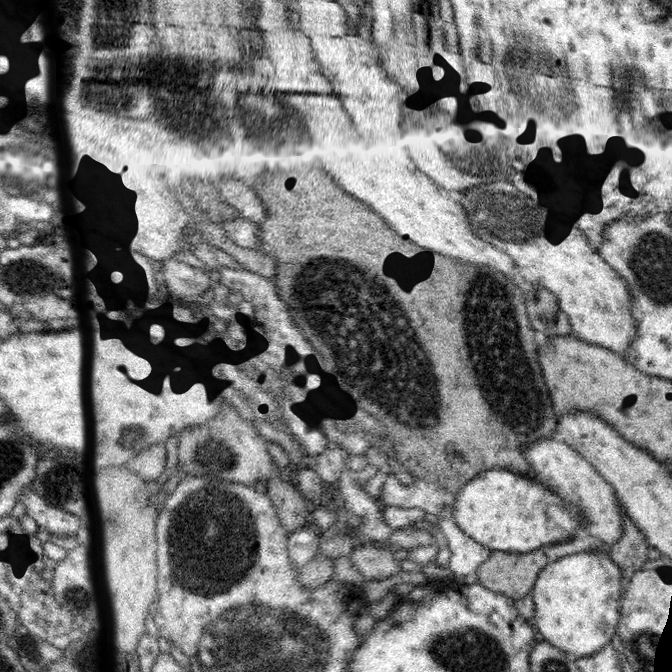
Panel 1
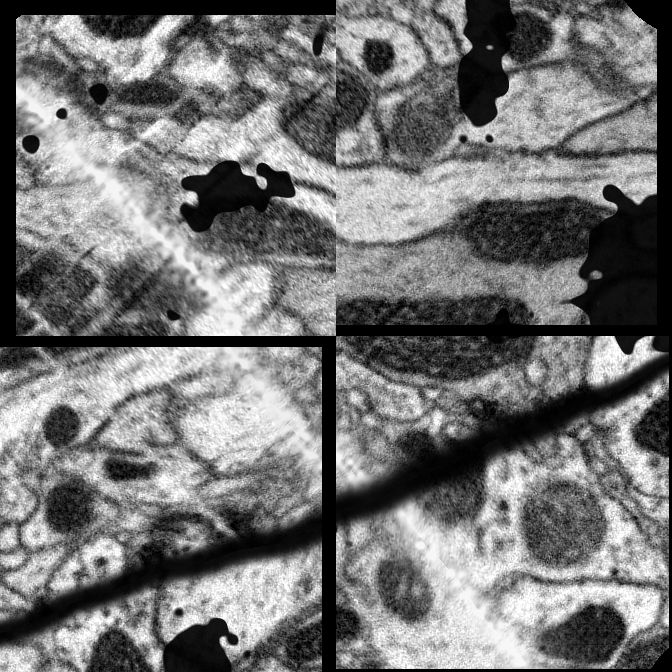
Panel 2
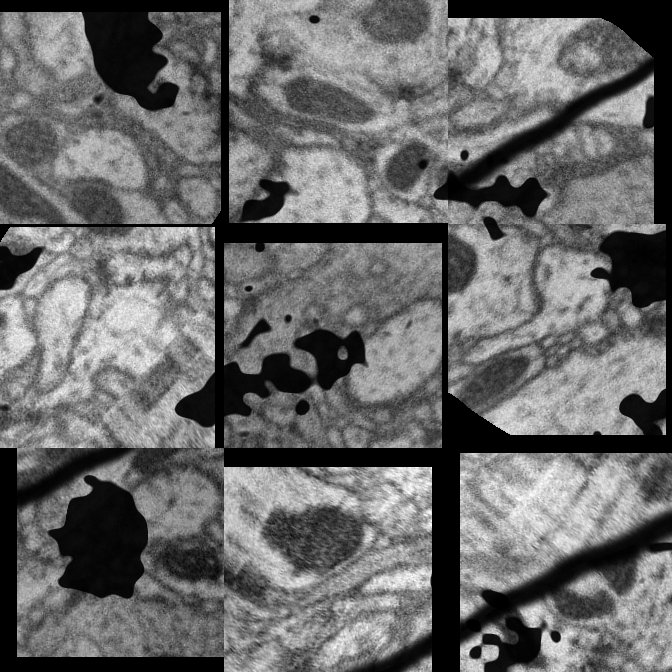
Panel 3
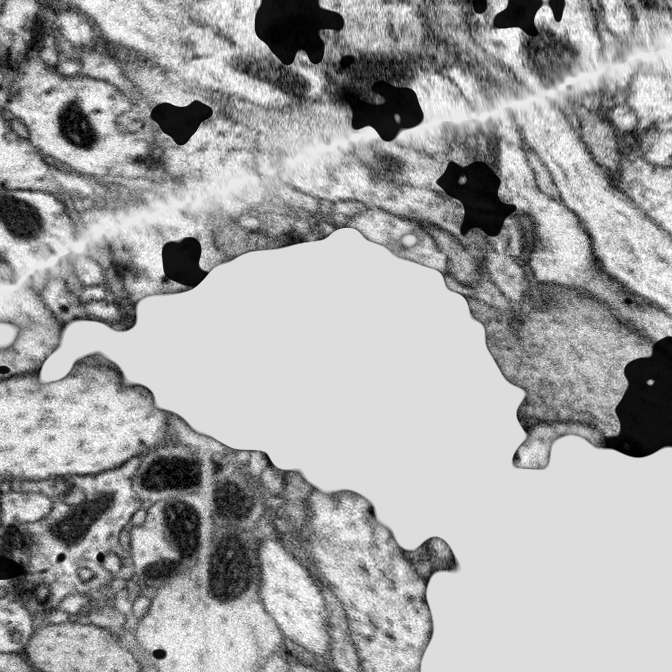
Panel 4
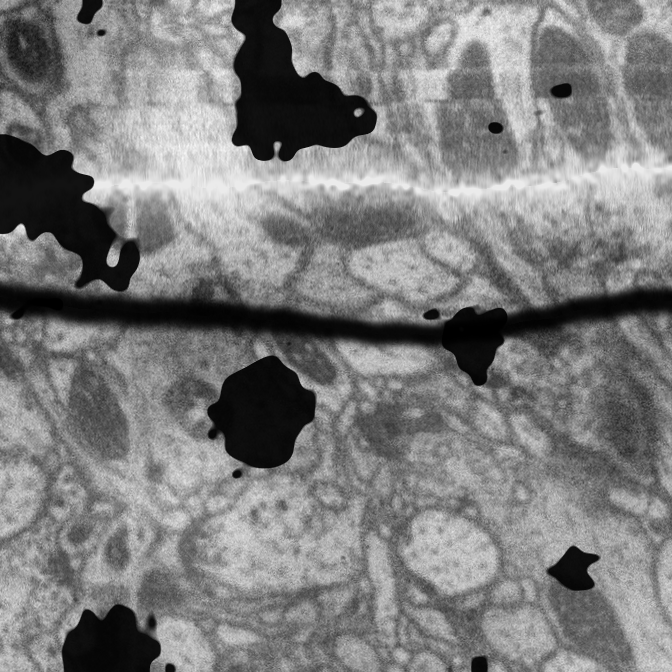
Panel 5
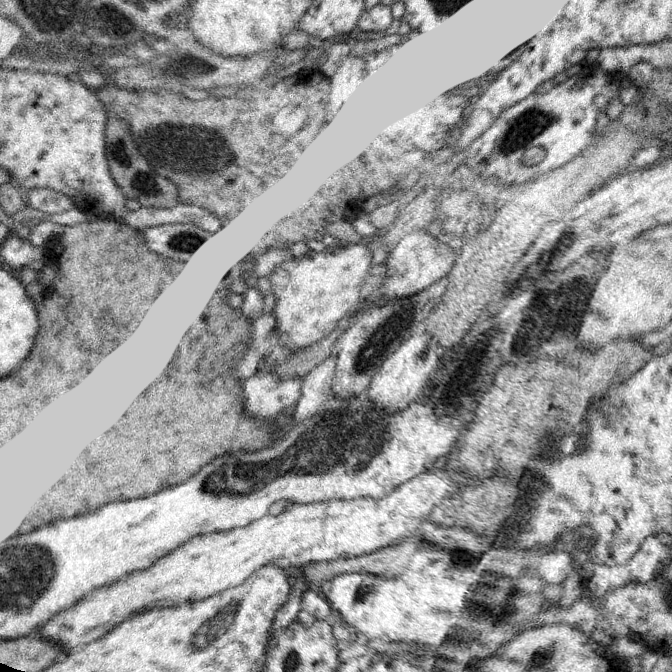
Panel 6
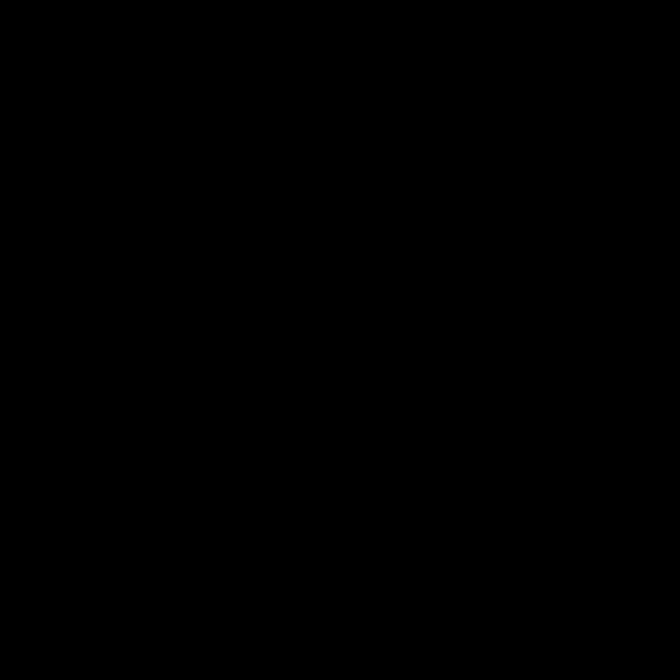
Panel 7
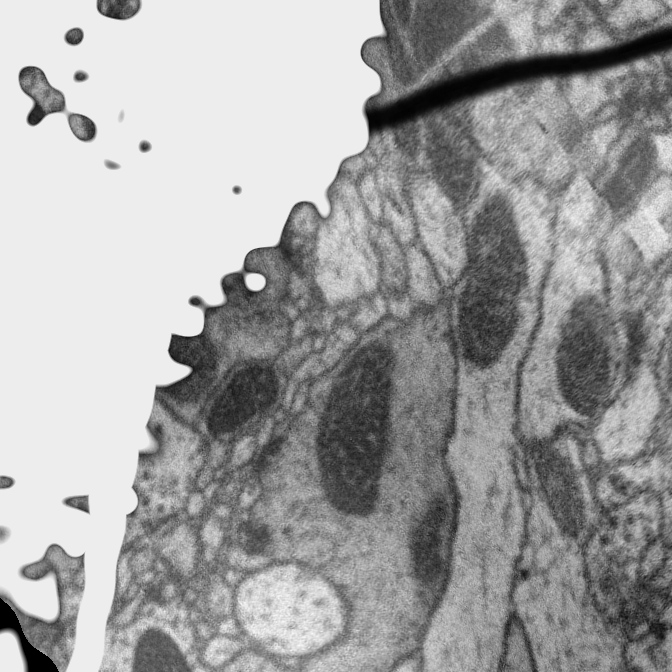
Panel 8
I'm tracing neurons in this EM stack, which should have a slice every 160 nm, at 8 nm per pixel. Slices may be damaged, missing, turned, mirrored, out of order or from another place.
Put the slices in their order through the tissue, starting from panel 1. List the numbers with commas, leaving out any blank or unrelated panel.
1, 2, 8, 6, 4, 3, 5

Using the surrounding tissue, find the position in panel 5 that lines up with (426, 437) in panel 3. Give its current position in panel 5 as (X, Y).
(421, 637)

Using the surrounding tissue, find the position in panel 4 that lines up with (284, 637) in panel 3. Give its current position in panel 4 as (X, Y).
(447, 46)

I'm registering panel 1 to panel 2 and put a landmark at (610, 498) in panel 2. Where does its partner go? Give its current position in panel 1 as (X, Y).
(319, 664)

